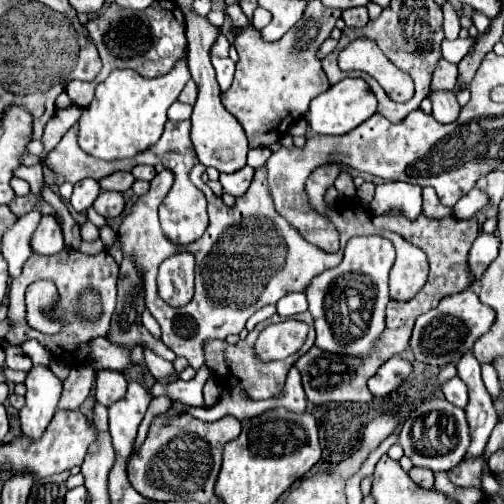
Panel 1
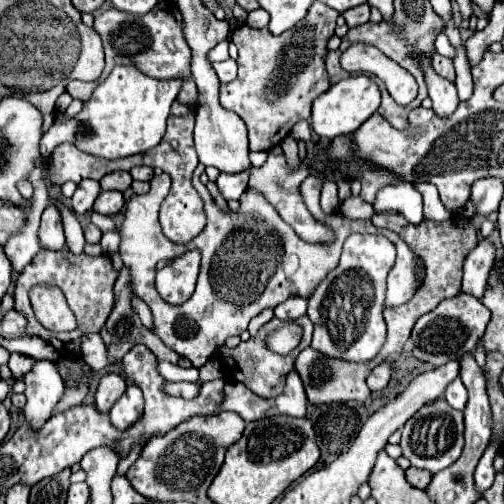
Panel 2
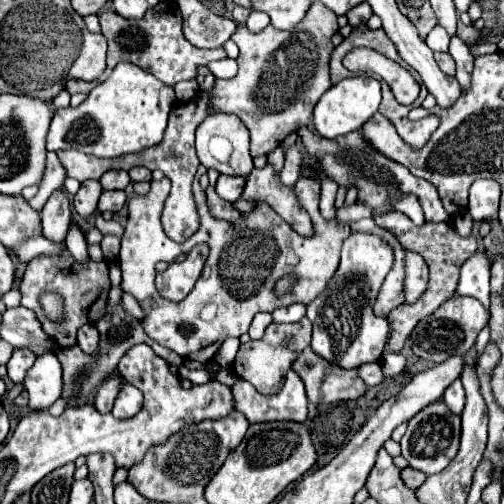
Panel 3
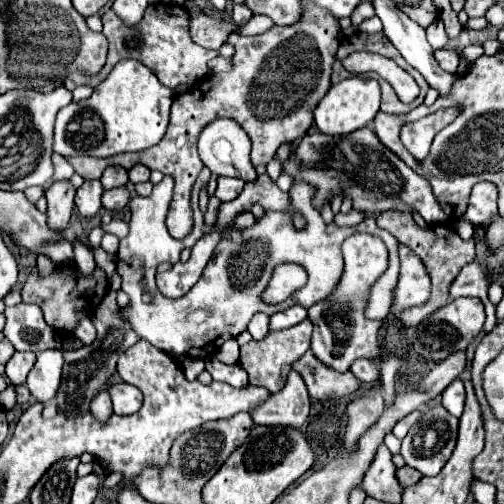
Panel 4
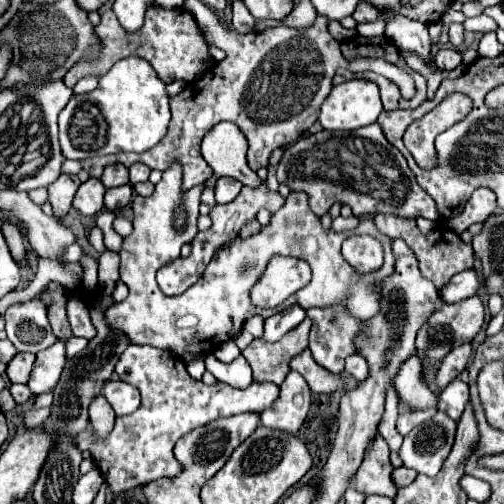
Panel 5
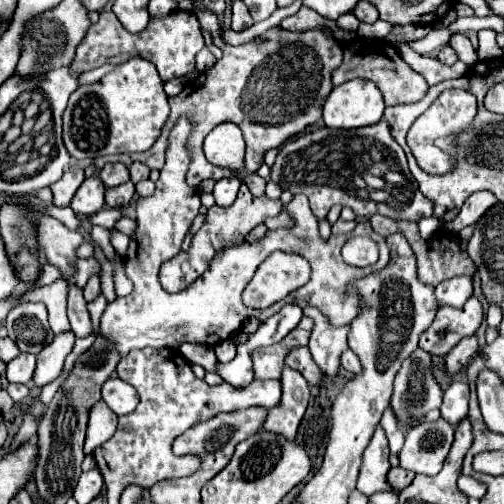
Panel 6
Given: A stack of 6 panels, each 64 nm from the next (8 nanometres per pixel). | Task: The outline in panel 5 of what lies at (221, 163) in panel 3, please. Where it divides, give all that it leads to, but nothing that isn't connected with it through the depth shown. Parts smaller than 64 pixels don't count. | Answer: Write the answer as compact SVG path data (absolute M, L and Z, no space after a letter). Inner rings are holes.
M220 122L212 130L208 130L208 134L204 134L202 138L200 152L214 172L205 182L205 188L214 187L220 176L236 178L252 188L260 186L262 180L252 168L248 168L246 162L248 140L236 124Z

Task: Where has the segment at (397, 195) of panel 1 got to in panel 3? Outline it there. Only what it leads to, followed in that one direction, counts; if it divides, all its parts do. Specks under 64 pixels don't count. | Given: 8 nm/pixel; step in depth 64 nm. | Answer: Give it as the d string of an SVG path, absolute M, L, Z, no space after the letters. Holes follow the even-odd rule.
M404 194L402 198L394 198L394 200L390 200L390 206L392 206L394 210L404 212L414 224L418 224L418 226L424 224L424 214L422 214L422 208L420 208L416 196L412 196L412 194Z

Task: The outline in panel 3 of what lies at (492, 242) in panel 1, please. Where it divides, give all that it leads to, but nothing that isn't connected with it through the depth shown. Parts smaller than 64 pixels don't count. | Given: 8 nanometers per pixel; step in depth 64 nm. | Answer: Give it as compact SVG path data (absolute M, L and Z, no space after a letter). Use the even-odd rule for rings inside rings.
M476 252L462 266L456 294L472 296L488 308L490 306L490 284L488 282L490 282L490 260L484 252Z

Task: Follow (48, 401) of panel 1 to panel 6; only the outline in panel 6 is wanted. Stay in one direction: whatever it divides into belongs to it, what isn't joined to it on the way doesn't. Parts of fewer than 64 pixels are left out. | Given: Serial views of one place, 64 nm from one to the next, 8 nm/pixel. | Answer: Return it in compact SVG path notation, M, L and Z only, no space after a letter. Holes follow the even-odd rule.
M72 332L58 334L54 338L54 342L48 344L38 354L38 364L36 364L36 372L34 372L34 378L32 378L32 386L42 388L62 374L64 358L70 354L70 350L74 346L74 340L76 340L76 336Z

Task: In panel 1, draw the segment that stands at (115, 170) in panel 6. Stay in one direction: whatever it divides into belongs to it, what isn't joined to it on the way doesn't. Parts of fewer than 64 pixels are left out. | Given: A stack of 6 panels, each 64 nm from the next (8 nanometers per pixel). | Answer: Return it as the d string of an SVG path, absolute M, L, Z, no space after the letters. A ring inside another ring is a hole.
M116 172L100 180L102 190L114 190L114 192L124 192L134 184L134 176L130 172Z

